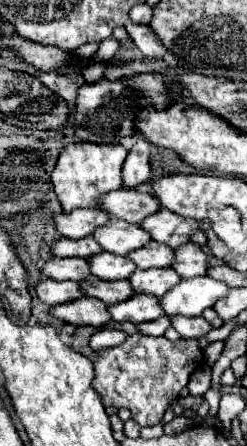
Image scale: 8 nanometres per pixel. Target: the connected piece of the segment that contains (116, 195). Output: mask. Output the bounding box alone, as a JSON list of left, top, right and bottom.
[102,190,158,224]

